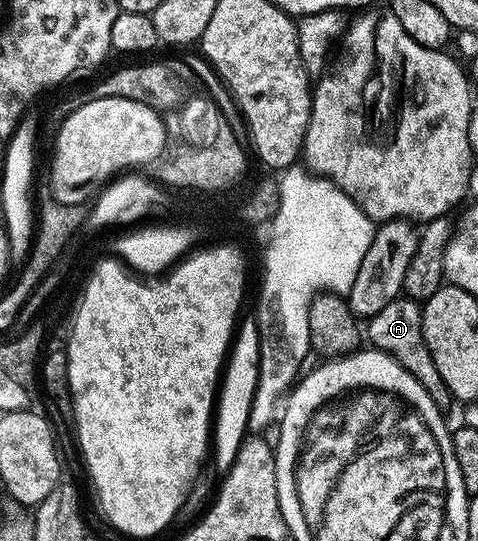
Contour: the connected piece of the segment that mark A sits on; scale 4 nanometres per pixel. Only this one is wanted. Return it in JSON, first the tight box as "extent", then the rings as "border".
{"extent":[366,296,454,408],"border":[[[401,296],[395,298],[390,304],[386,304],[386,308],[382,308],[382,312],[378,312],[373,318],[367,319],[366,322],[366,338],[368,338],[373,347],[382,352],[386,352],[388,356],[397,364],[397,367],[403,373],[412,375],[412,381],[420,385],[421,391],[434,404],[438,404],[441,408],[448,408],[453,405],[454,399],[450,391],[446,388],[446,384],[442,380],[442,376],[438,376],[438,368],[434,368],[434,356],[430,356],[430,348],[426,348],[426,340],[422,336],[422,306],[415,298]]]}

